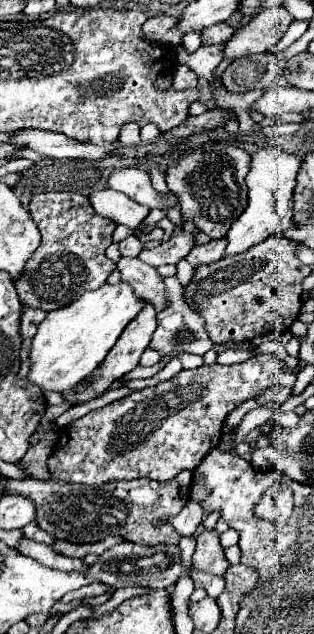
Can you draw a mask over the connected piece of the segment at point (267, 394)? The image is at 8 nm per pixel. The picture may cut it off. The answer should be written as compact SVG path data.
M276 384L265 390L264 393L252 399L257 399L257 401L261 403L259 407L265 406L271 402L275 402L280 406L289 398L289 395L291 396L291 393L291 389L289 390L284 386Z

